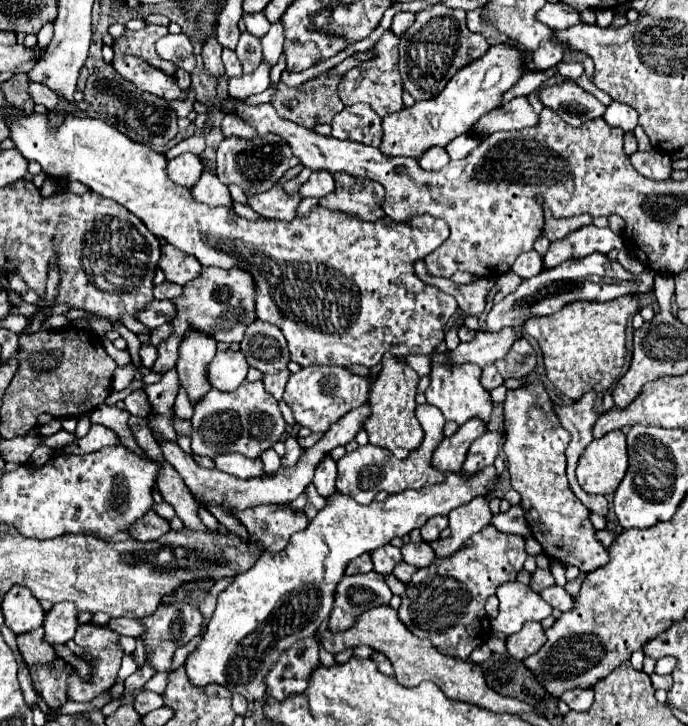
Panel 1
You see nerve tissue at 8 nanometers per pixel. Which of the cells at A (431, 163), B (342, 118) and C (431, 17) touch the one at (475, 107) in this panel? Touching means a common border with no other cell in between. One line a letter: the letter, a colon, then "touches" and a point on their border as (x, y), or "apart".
A: touches (431, 147)
B: touches (382, 132)
C: touches (454, 75)

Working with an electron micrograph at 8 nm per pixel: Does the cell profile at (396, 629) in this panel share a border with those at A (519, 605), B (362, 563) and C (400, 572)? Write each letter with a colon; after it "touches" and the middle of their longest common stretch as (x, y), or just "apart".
A: apart
B: apart
C: apart

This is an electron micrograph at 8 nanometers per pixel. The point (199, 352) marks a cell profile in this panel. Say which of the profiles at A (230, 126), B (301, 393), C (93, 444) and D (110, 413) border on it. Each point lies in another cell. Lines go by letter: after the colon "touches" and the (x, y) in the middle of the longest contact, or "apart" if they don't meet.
A: apart
B: apart
C: apart
D: apart

